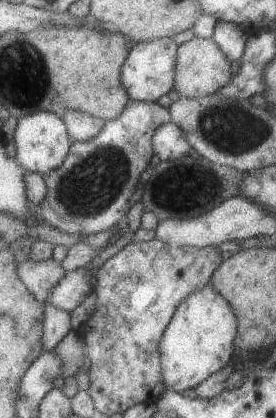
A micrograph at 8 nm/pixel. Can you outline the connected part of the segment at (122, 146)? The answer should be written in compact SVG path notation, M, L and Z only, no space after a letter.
M129 99L119 116L103 120L100 131L89 140L72 141L68 153L60 166L44 176L46 195L40 202L37 216L64 234L95 235L100 232L118 233L127 230L128 201L139 184L140 174L155 160L151 146L151 135L158 126L171 122L169 110L158 103Z

